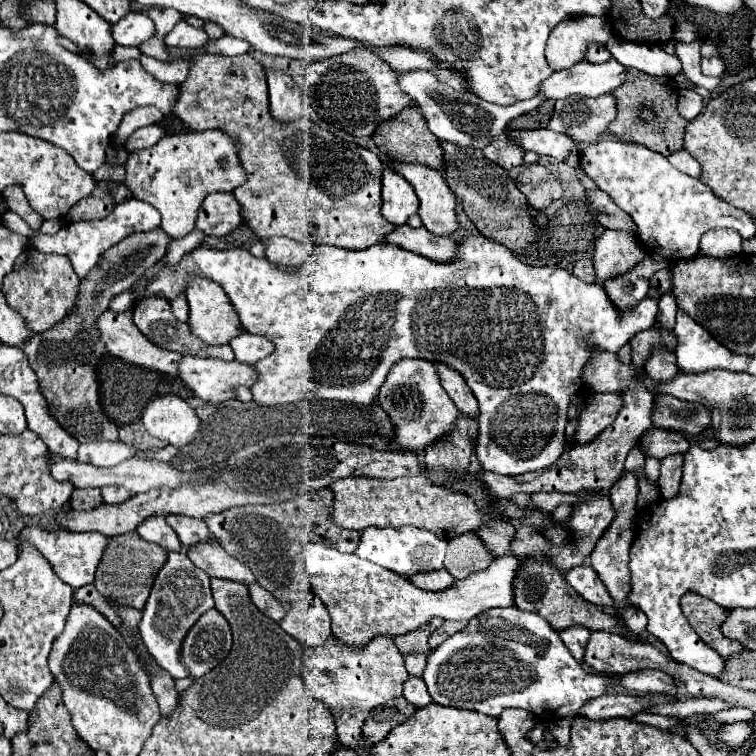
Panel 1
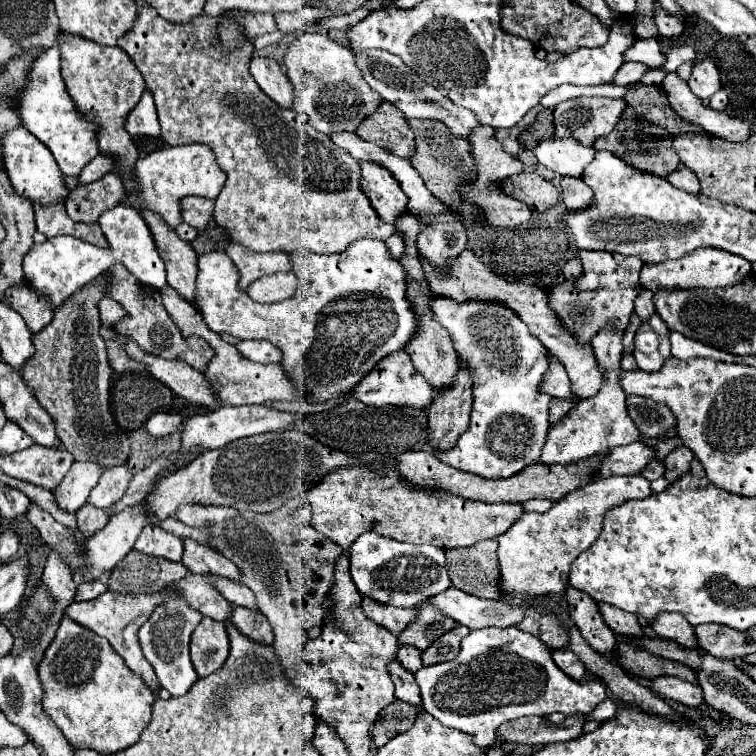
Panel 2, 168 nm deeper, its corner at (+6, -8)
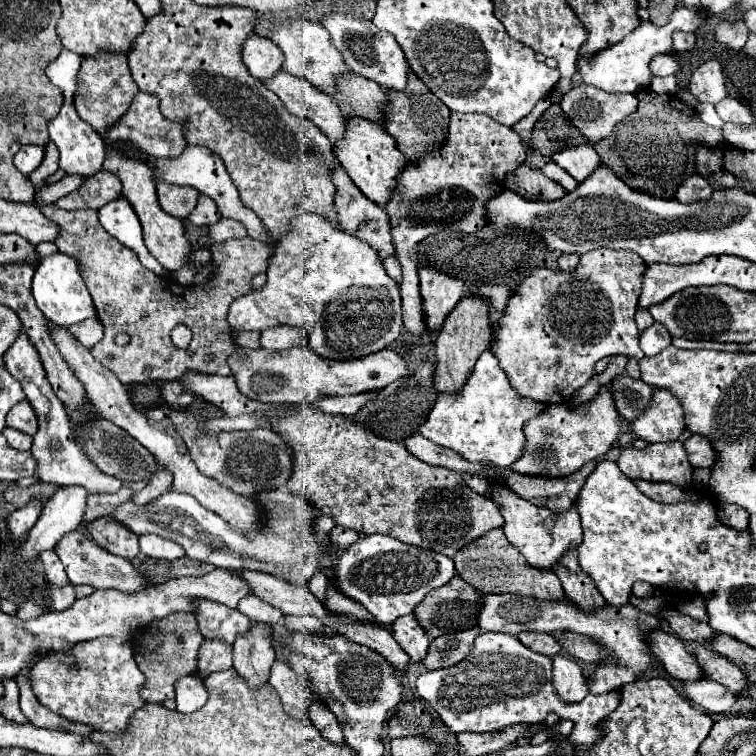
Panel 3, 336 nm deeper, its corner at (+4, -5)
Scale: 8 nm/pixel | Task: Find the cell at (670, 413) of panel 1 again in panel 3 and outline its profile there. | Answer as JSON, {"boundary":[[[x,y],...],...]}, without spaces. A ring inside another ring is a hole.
{"boundary":[[[618,375],[612,387],[616,409],[622,413],[626,421],[634,421],[638,415],[642,415],[654,399],[654,387],[628,375]]]}

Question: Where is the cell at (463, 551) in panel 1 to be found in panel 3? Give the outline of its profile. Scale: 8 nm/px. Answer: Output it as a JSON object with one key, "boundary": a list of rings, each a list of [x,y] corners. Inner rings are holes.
{"boundary":[[[492,529],[486,537],[472,541],[454,555],[458,575],[470,583],[478,593],[510,593],[520,597],[534,597],[536,601],[564,601],[566,593],[556,573],[542,573],[542,569],[530,569],[518,551],[506,541],[502,529]]]}

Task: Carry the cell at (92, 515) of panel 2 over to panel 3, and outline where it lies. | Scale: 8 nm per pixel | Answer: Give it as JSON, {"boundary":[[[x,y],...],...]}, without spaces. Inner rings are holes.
{"boundary":[[[98,517],[90,523],[86,523],[86,529],[90,537],[106,551],[124,557],[128,561],[136,559],[140,549],[138,549],[138,535],[132,533],[128,527],[124,527],[118,521],[106,521],[106,517]]]}

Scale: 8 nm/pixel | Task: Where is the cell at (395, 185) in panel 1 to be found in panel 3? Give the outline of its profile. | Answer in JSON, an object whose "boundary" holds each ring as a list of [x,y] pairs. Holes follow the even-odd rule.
{"boundary":[[[360,117],[346,119],[346,121],[348,121],[346,137],[342,141],[334,143],[336,157],[338,157],[340,165],[346,169],[346,173],[350,175],[350,179],[354,181],[354,185],[366,195],[366,199],[384,207],[390,201],[390,197],[394,195],[394,191],[398,187],[398,175],[402,173],[402,169],[406,169],[408,161],[398,151],[396,141],[384,131],[382,125],[360,119]]]}

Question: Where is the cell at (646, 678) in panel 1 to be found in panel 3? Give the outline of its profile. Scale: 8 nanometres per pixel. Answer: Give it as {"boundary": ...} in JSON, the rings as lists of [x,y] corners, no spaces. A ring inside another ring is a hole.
{"boundary":[[[696,679],[696,681],[680,681],[684,695],[698,707],[702,707],[708,713],[728,713],[734,703],[736,697],[730,695],[730,691],[720,685],[714,683],[710,679]]]}

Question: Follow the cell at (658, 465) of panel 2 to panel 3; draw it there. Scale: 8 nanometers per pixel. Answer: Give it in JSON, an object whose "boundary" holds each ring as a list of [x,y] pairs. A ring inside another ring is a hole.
{"boundary":[[[680,441],[654,443],[642,451],[628,447],[622,451],[618,467],[630,479],[668,481],[678,487],[688,485],[694,471],[686,459],[686,451]]]}

